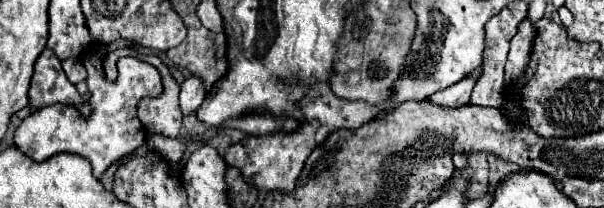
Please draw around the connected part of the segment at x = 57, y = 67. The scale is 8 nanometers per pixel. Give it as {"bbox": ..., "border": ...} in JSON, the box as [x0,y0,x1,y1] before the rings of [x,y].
{"bbox":[29,48,91,118],"border":[[[45,48],[35,60],[35,72],[29,86],[29,104],[33,108],[65,104],[73,106],[83,118],[91,114],[91,106],[87,102],[81,102],[77,88],[67,80],[61,68],[61,60],[55,58],[49,48]]]}

